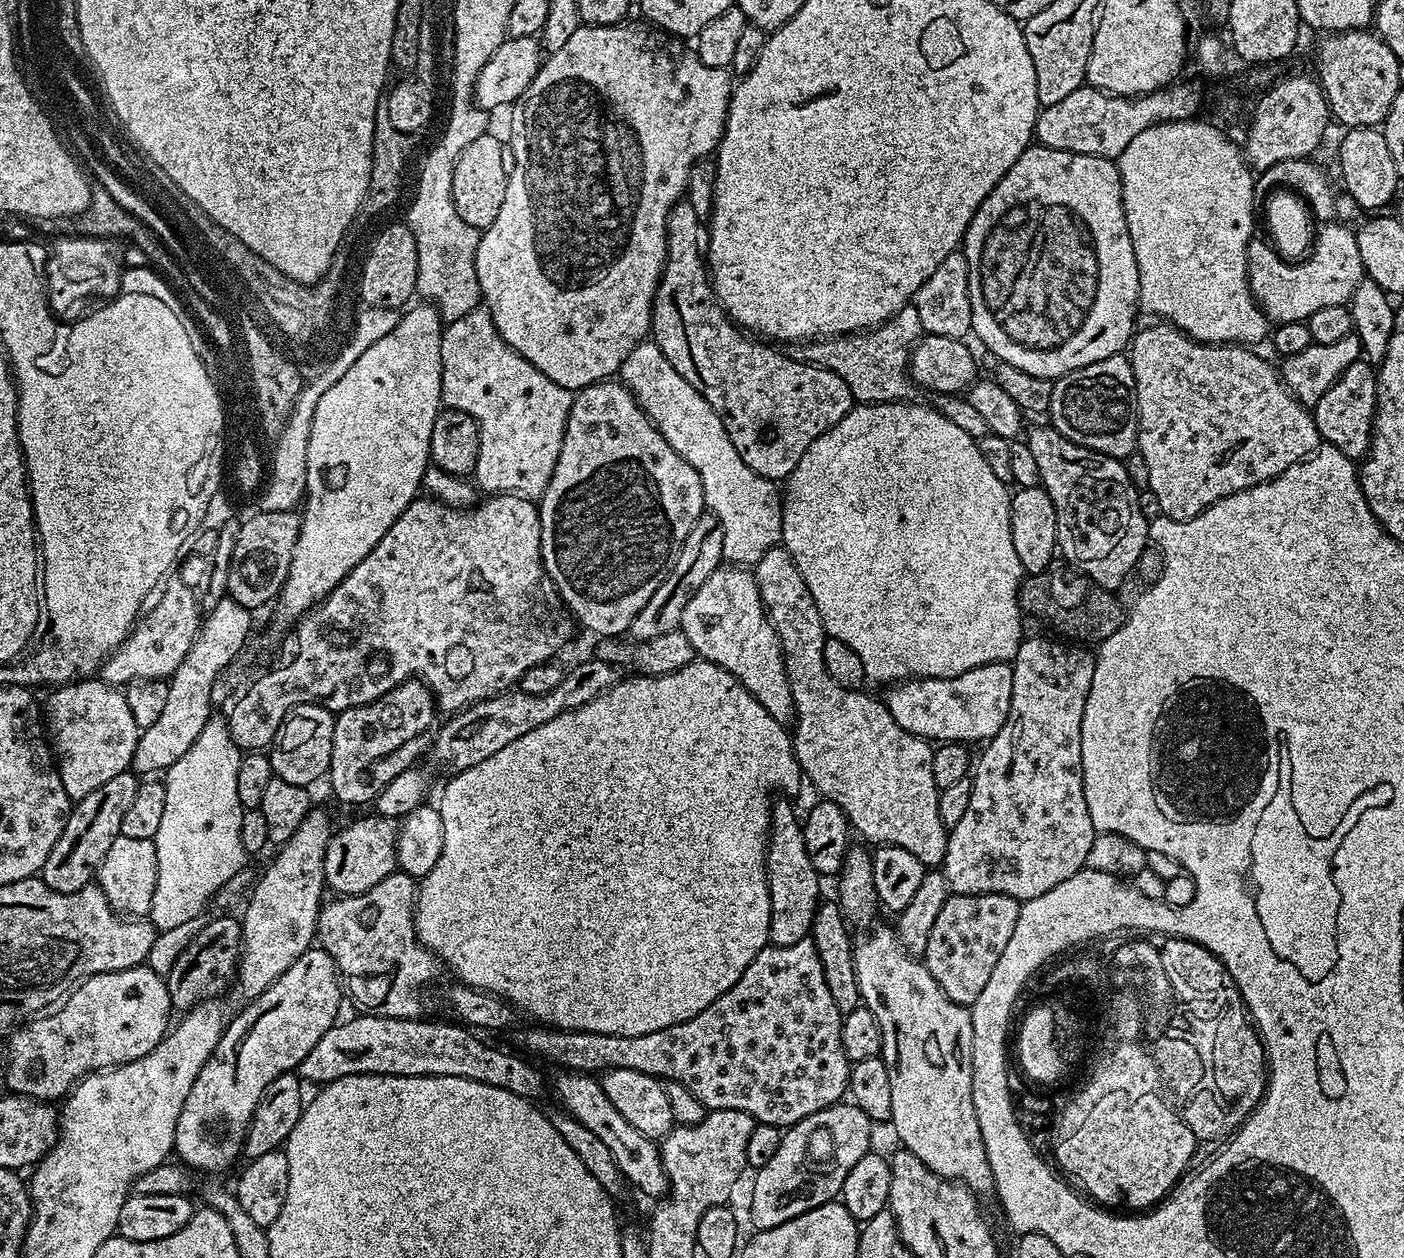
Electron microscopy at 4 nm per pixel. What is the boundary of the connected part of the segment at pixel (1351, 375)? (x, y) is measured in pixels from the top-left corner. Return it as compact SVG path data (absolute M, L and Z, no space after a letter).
M1367 359L1355 360L1350 366L1346 366L1344 373L1322 394L1322 398L1316 403L1314 415L1316 428L1320 431L1321 441L1330 446L1338 446L1342 454L1346 454L1353 462L1359 461L1368 455L1368 448L1372 445L1372 421L1376 419L1376 374L1377 369L1369 364Z

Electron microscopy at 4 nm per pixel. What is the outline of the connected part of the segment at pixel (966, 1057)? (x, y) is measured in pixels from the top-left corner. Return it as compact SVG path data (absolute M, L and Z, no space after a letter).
M891 927L880 928L873 936L855 945L857 984L863 1007L878 1018L884 1035L883 1059L892 1063L890 1086L894 1090L894 1114L890 1121L896 1127L896 1136L903 1147L913 1152L934 1174L964 1184L972 1192L983 1194L996 1187L978 1128L978 1114L974 1112L974 1026L972 1013L965 1005L954 1002L938 986L927 964L904 949L899 935Z

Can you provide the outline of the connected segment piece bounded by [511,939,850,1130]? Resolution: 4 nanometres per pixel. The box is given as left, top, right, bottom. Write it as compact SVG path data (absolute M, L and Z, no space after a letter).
M806 939L794 946L782 946L781 948L769 946L763 948L754 958L752 965L745 970L743 978L722 999L716 1000L706 1010L702 1010L702 1014L698 1014L681 1024L670 1026L661 1032L640 1034L638 1036L623 1036L622 1034L598 1034L597 1032L566 1032L562 1028L553 1028L551 1026L532 1026L536 1028L520 1026L511 1035L513 1034L512 1040L518 1047L525 1048L525 1050L520 1050L523 1050L525 1053L533 1052L533 1054L528 1053L533 1057L545 1056L546 1059L560 1064L556 1066L563 1066L565 1069L574 1072L586 1072L589 1074L605 1074L616 1070L636 1070L641 1074L653 1076L653 1078L661 1082L672 1081L680 1083L690 1094L694 1094L694 1098L700 1100L708 1110L718 1108L742 1110L746 1114L750 1114L761 1125L777 1124L780 1130L784 1130L793 1124L810 1118L810 1114L818 1114L818 1110L830 1108L832 1105L841 1103L845 1099L846 1093L849 1091L850 1061L844 1050L843 1026L842 1013L835 1004L834 998L831 997L827 982L824 980L823 964L819 960L819 952L813 941Z

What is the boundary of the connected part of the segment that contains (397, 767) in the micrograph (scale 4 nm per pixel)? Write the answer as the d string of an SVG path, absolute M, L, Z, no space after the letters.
M419 678L400 684L372 704L339 713L330 769L333 794L340 796L344 804L371 805L403 771L417 763L424 751L433 747L438 731L436 716L436 697Z

